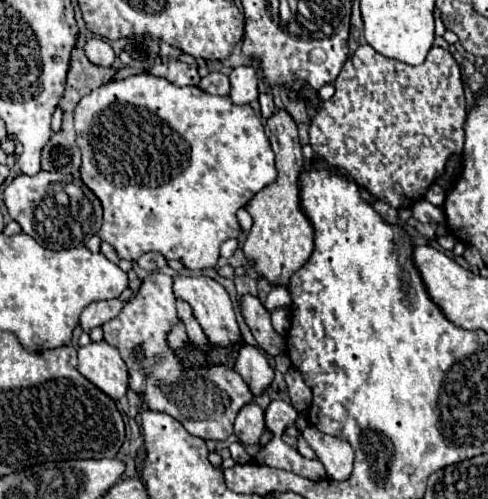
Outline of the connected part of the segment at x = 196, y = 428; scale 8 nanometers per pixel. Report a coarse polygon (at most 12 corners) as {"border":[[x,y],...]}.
{"border":[[151,273],[103,325],[129,389],[201,439],[253,399],[225,365],[183,365],[171,277]]}

